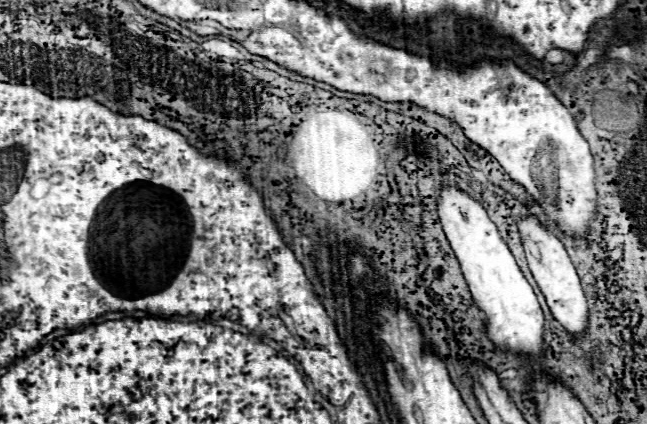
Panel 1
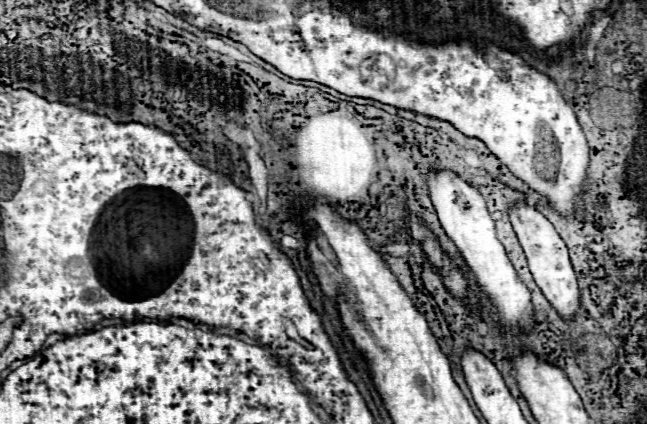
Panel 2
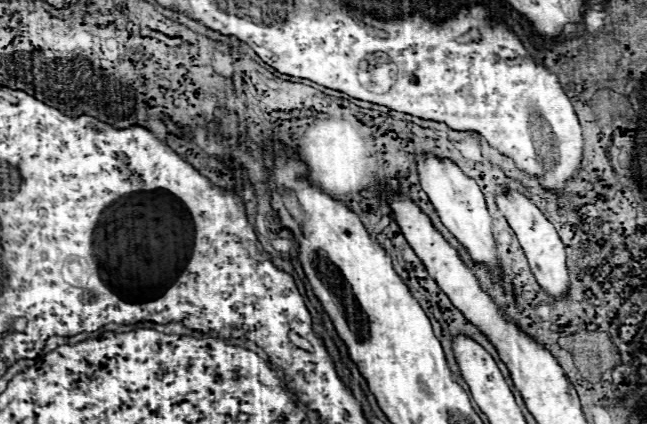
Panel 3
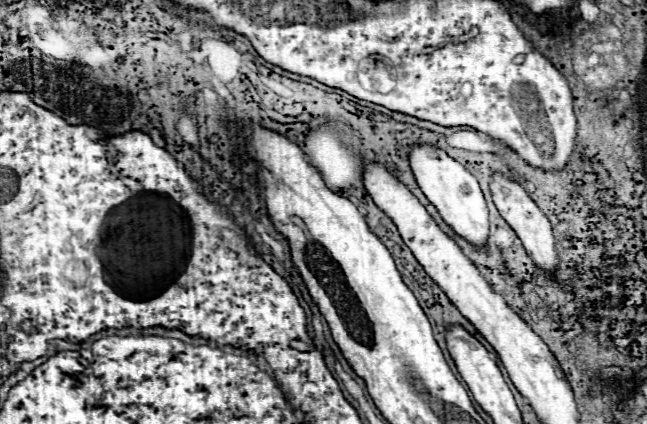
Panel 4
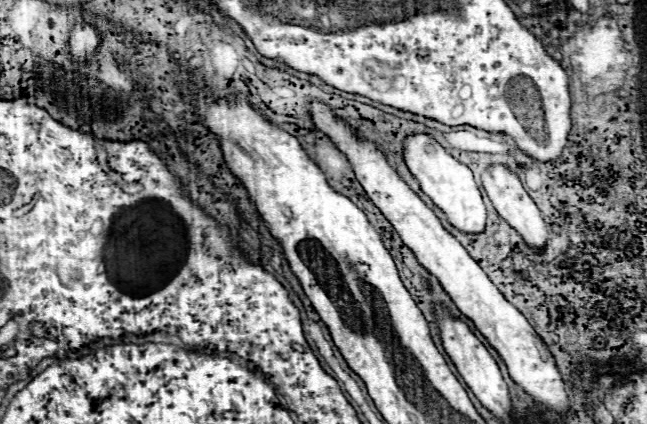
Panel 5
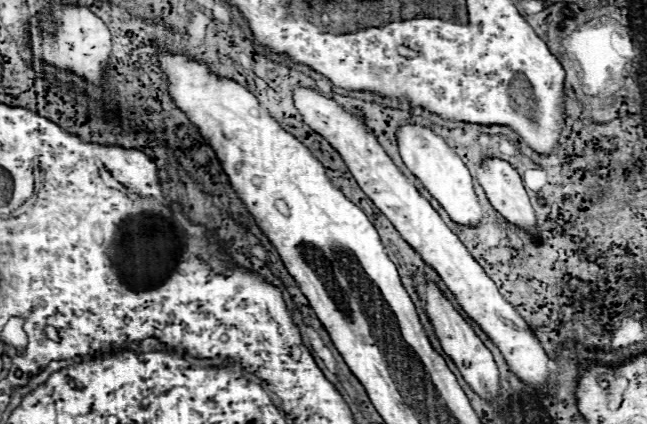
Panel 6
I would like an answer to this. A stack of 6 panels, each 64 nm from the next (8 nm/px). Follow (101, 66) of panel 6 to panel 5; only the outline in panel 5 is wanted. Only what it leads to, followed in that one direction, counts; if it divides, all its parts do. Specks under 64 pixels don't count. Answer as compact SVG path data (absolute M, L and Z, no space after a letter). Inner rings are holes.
M78 24L72 30L70 36L70 52L78 60L88 60L88 56L100 46L100 34L94 26L90 24Z

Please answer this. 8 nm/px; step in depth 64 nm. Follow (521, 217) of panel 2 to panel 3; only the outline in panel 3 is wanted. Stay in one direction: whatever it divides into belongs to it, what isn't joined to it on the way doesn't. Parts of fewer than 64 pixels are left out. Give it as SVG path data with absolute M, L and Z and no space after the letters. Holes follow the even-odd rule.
M504 192L496 198L496 204L500 208L500 212L506 216L508 224L512 226L512 230L516 232L520 246L526 252L526 258L530 262L530 268L536 276L536 282L546 290L546 294L550 294L556 300L564 300L568 298L570 292L570 276L568 276L568 266L566 266L566 252L564 252L564 244L560 240L560 236L556 234L554 226L546 220L546 216L522 194L518 192Z

